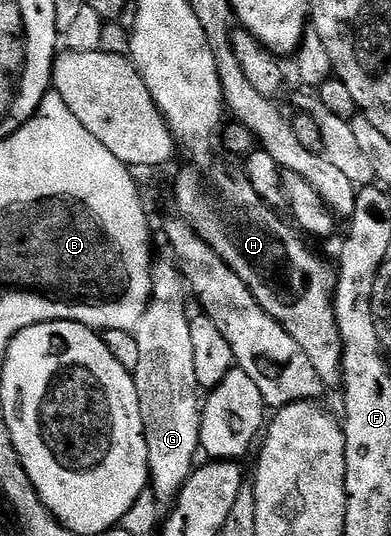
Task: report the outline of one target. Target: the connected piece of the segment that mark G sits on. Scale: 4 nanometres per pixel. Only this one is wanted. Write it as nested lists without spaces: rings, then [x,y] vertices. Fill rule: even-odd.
[[[162,260],[151,267],[152,296],[138,327],[134,329],[136,346],[140,346],[140,366],[134,371],[136,394],[140,398],[140,418],[144,422],[148,442],[150,483],[155,498],[170,502],[188,482],[196,467],[194,455],[199,455],[200,387],[196,380],[192,358],[192,339],[189,334],[191,313],[186,313],[188,285],[177,263]]]

